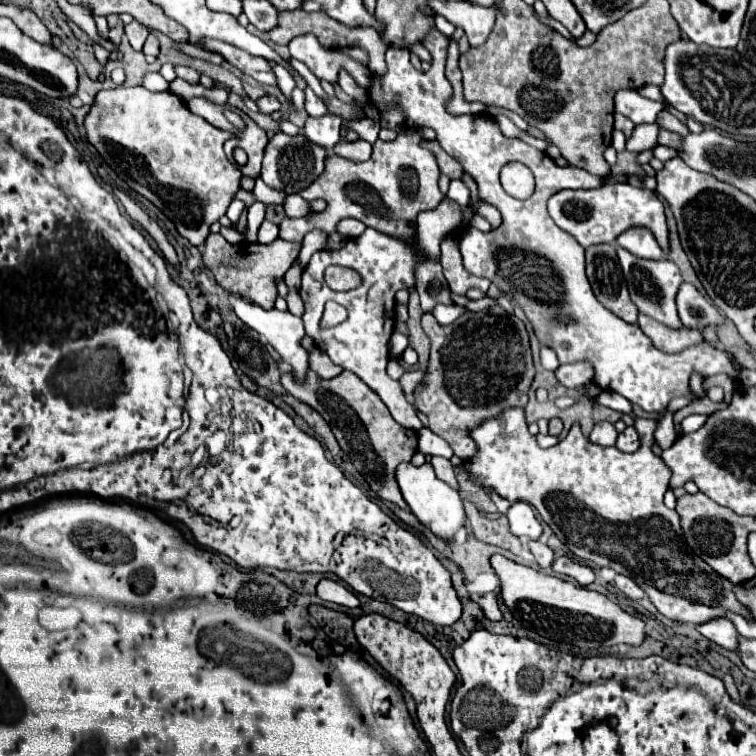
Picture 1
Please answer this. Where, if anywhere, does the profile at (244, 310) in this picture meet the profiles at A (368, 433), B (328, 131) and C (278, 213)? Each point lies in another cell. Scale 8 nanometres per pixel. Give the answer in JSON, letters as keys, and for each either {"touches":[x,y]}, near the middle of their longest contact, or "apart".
{"A":{"touches":[294,378]},"B":"apart","C":"apart"}

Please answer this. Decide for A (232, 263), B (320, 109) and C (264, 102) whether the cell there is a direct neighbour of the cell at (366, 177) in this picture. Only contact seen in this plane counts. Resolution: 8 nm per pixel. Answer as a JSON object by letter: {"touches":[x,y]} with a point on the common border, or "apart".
{"A":{"touches":[289,241]},"B":"apart","C":"apart"}

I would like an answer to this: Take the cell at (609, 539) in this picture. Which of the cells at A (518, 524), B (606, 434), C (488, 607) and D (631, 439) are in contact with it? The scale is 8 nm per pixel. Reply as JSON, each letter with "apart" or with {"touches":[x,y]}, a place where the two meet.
{"A":{"touches":[529,504]},"B":{"touches":[599,444]},"C":"apart","D":{"touches":[634,450]}}

